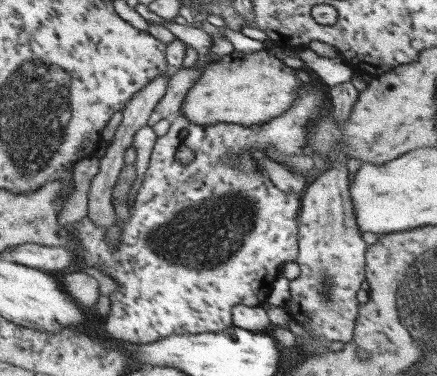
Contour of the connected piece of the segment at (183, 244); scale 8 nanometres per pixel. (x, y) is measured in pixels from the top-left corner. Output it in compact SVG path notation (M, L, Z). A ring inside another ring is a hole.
M310 82L309 84L304 84L298 90L298 98L292 104L292 107L277 118L270 120L269 122L264 122L263 124L258 124L258 127L253 127L255 129L250 129L250 127L244 127L239 124L229 124L229 123L217 123L208 125L198 125L193 121L190 121L185 115L177 114L172 117L173 121L169 130L161 137L156 140L155 146L153 147L150 163L148 164L148 169L146 170L143 185L140 186L139 193L135 197L135 205L133 209L130 209L130 219L129 221L121 221L117 219L114 224L117 226L123 226L123 236L121 243L118 247L109 247L104 241L106 231L108 227L105 226L94 226L93 221L88 217L70 224L70 233L76 238L76 243L78 248L73 248L71 251L74 252L77 258L81 258L88 267L97 268L100 272L103 272L106 276L109 276L116 284L117 291L112 292L109 295L109 300L111 301L111 311L106 316L105 326L101 327L101 330L105 333L111 334L113 340L121 340L121 342L135 343L139 345L159 341L167 336L171 335L191 335L191 334L203 334L205 332L225 332L229 330L232 324L232 310L237 304L241 306L249 307L260 307L268 301L269 294L271 292L273 282L277 280L280 270L284 267L286 262L293 262L299 254L298 249L298 212L301 206L300 198L303 196L303 191L295 194L281 192L279 188L275 188L267 178L263 178L263 170L260 170L259 166L255 164L255 160L251 162L251 155L249 155L249 150L251 146L257 146L259 150L265 152L267 144L271 144L273 148L277 146L277 152L281 154L307 154L306 150L306 134L308 132L308 126L313 123L316 124L316 120L311 118L311 114L322 113L325 106L325 87L320 82ZM179 146L186 146L190 148L195 155L195 158L190 163L182 163L176 159L176 152Z

